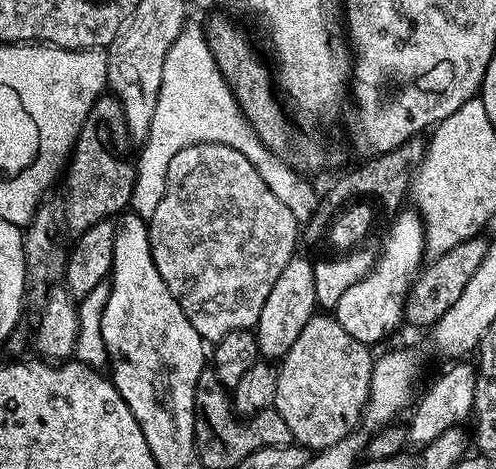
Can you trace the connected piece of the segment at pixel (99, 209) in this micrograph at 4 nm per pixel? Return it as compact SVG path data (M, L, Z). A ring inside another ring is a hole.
M103 92L96 104L92 104L92 112L88 112L80 128L64 172L66 195L62 198L60 222L71 230L71 235L88 232L92 224L113 219L129 207L132 188L136 184L136 162L131 157L130 146L132 139L124 120L124 110L120 108L120 100L109 92Z

